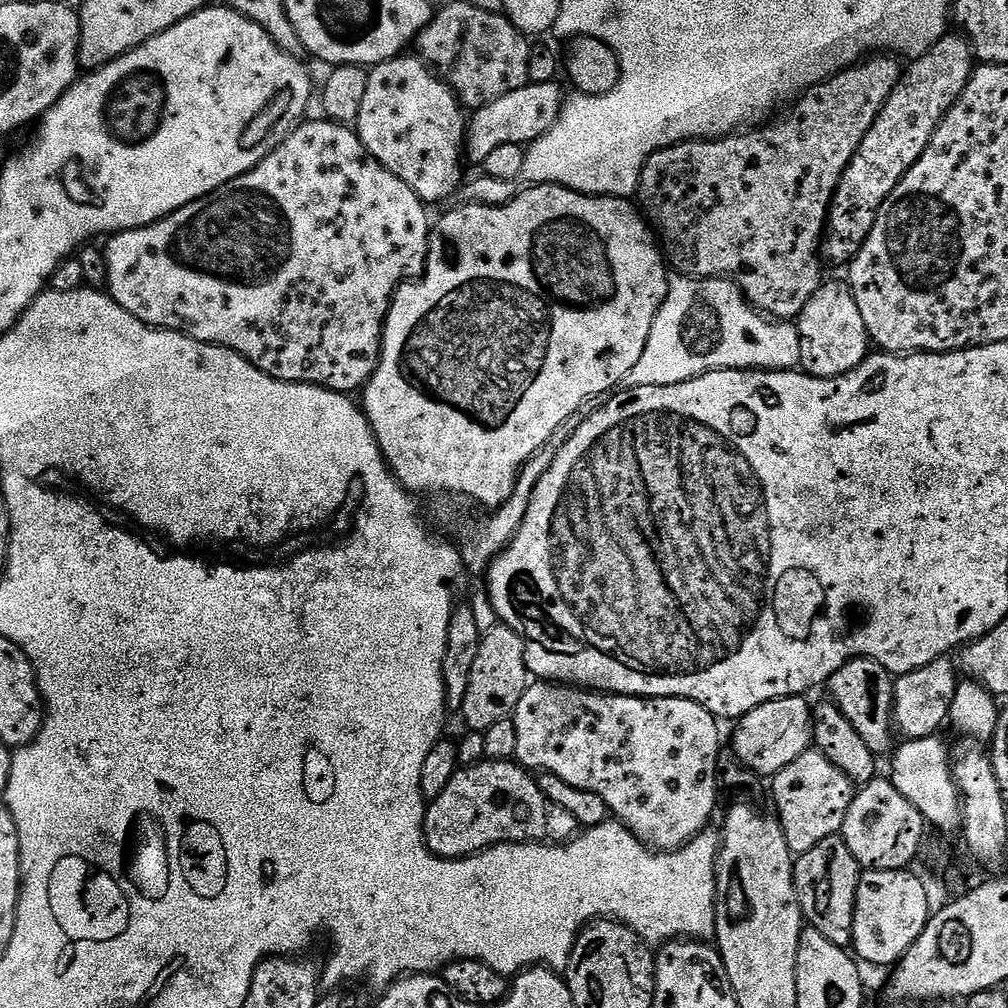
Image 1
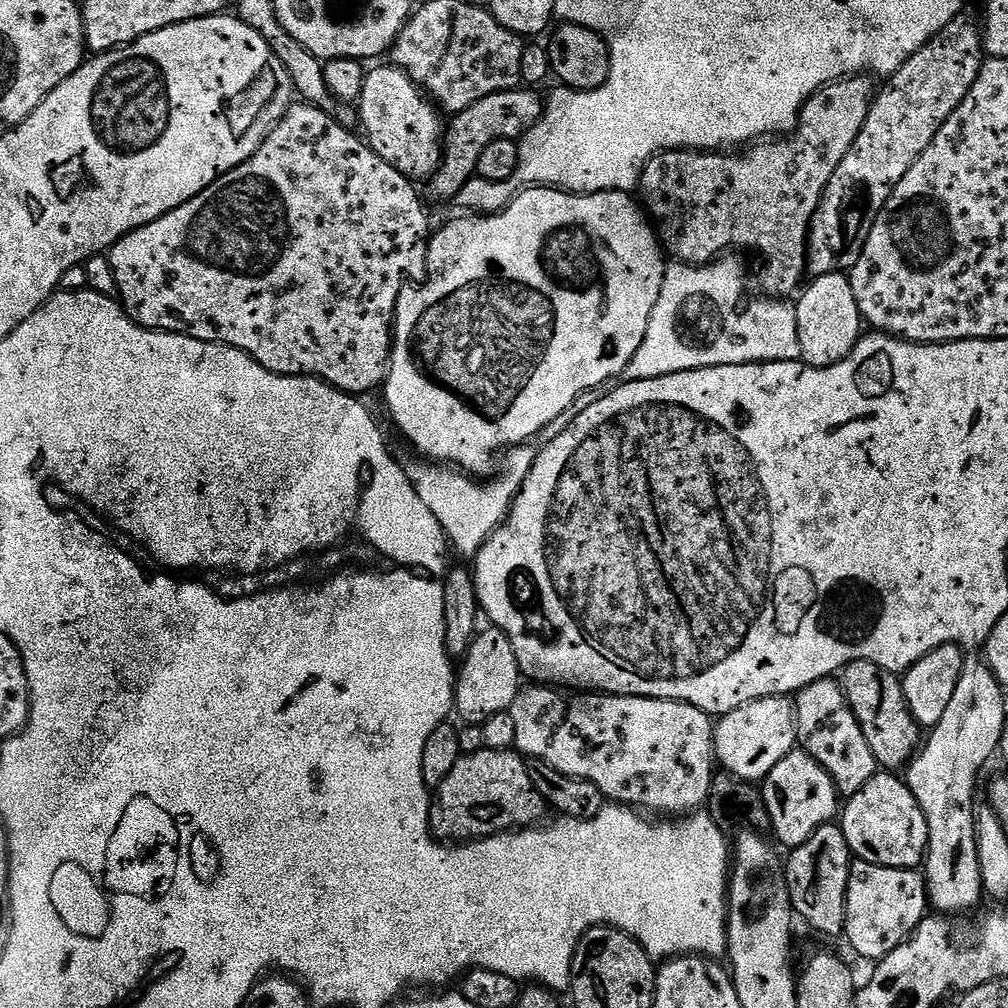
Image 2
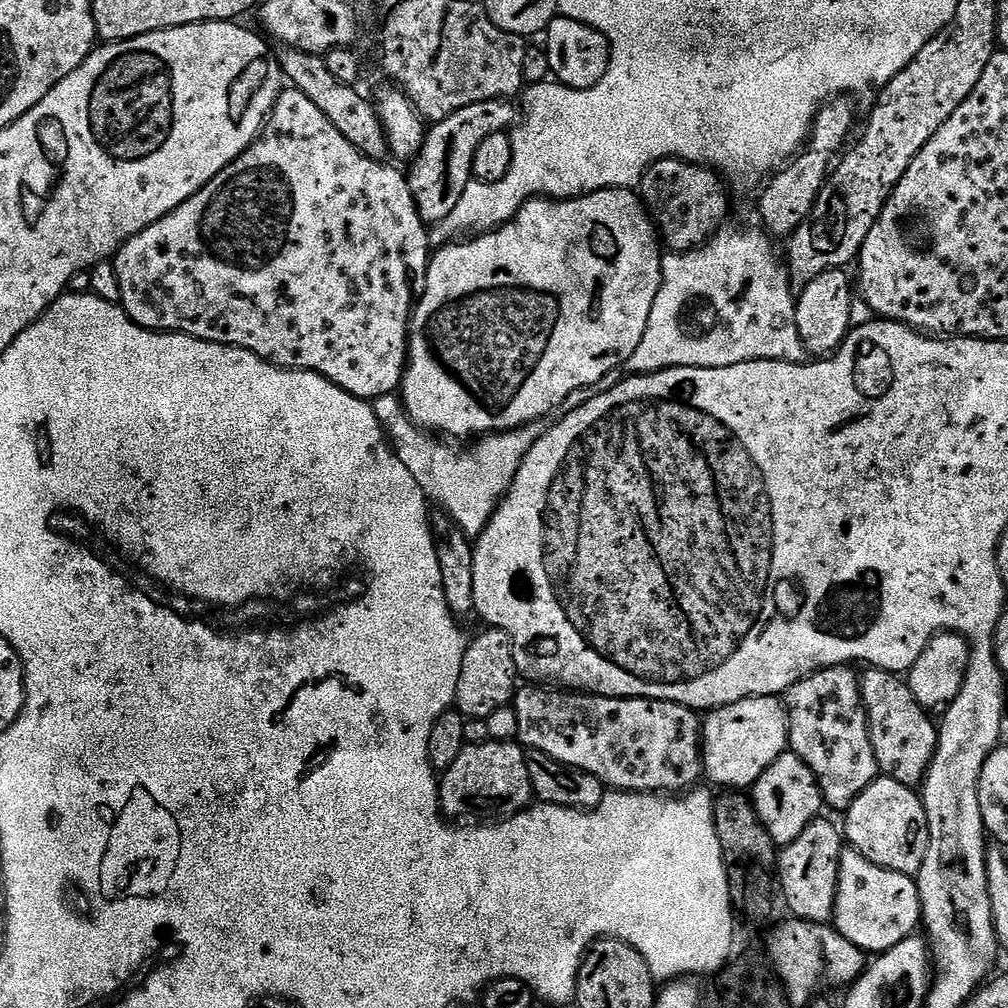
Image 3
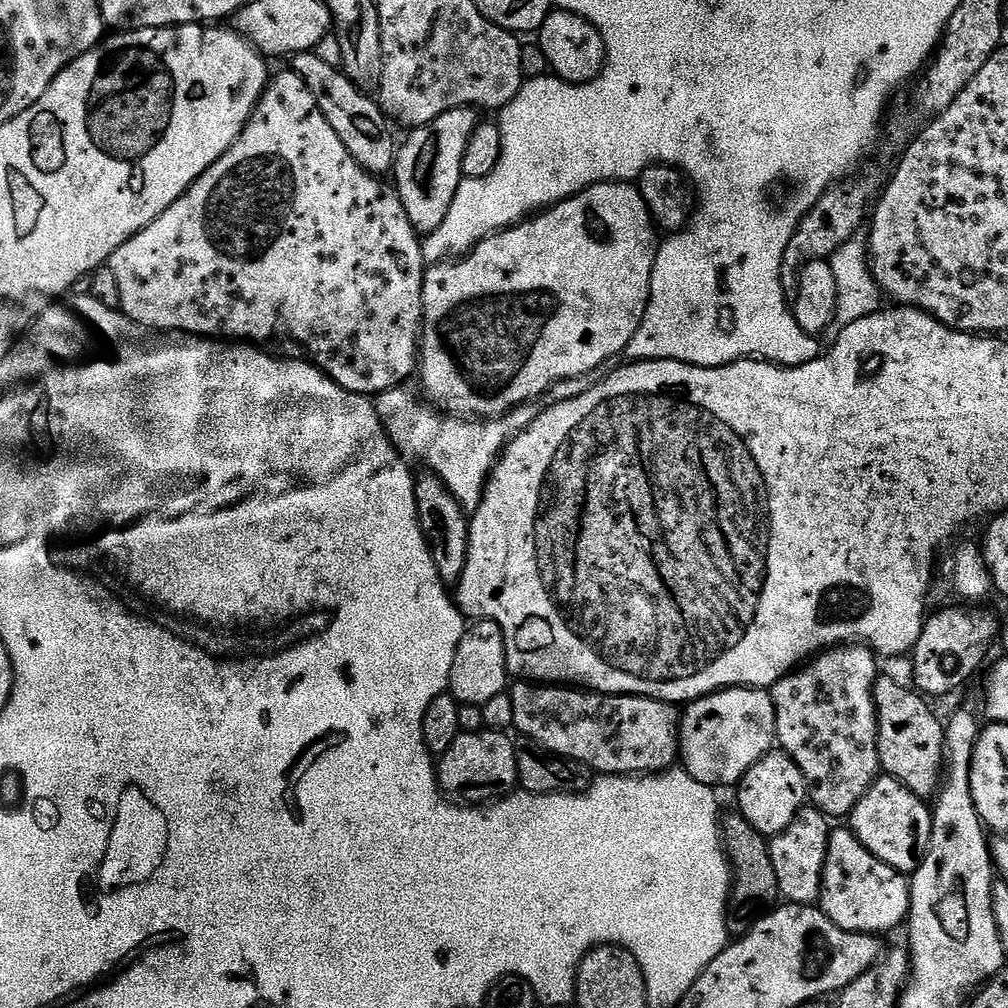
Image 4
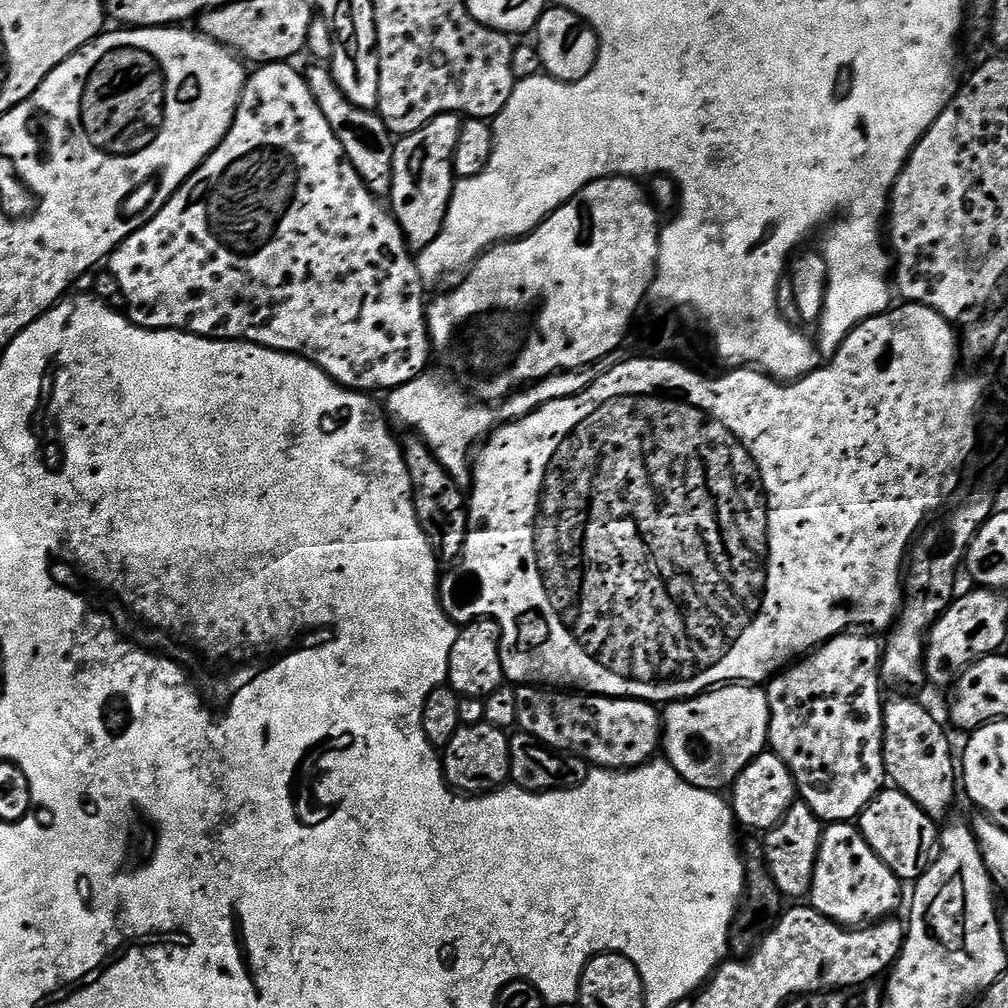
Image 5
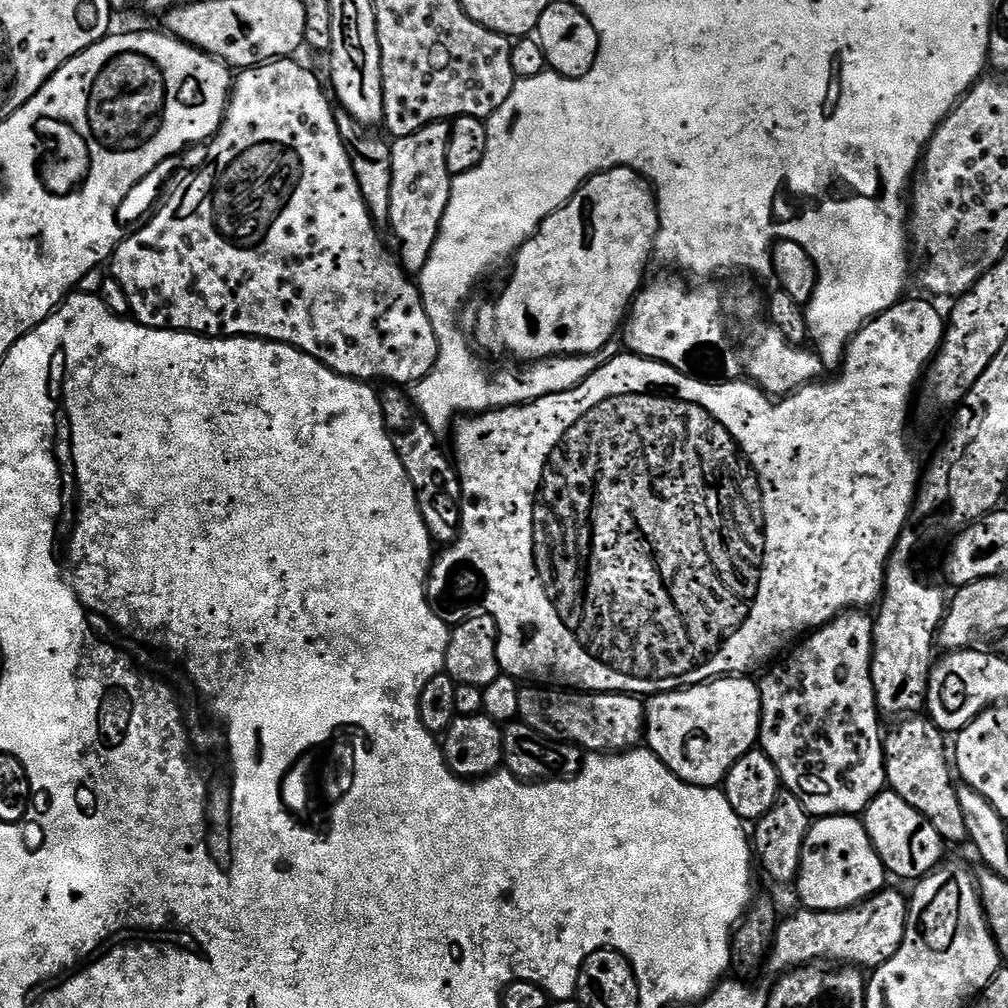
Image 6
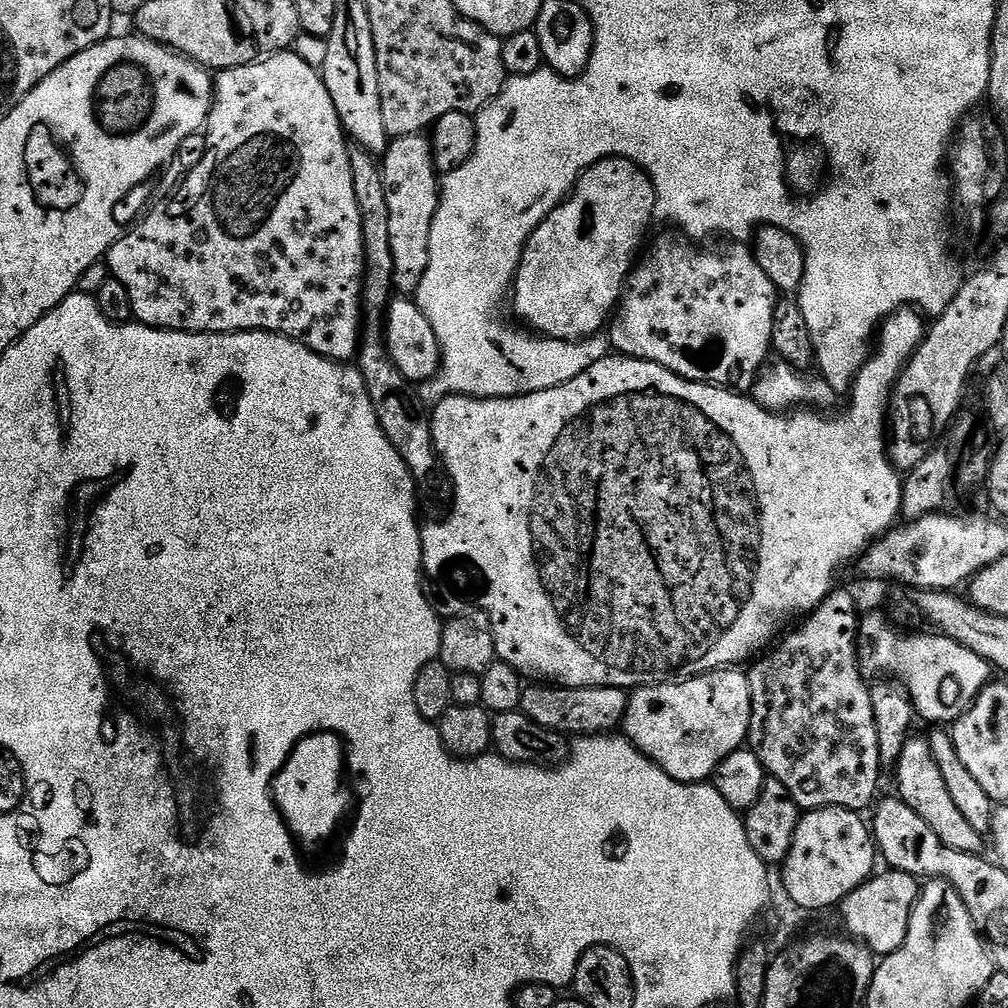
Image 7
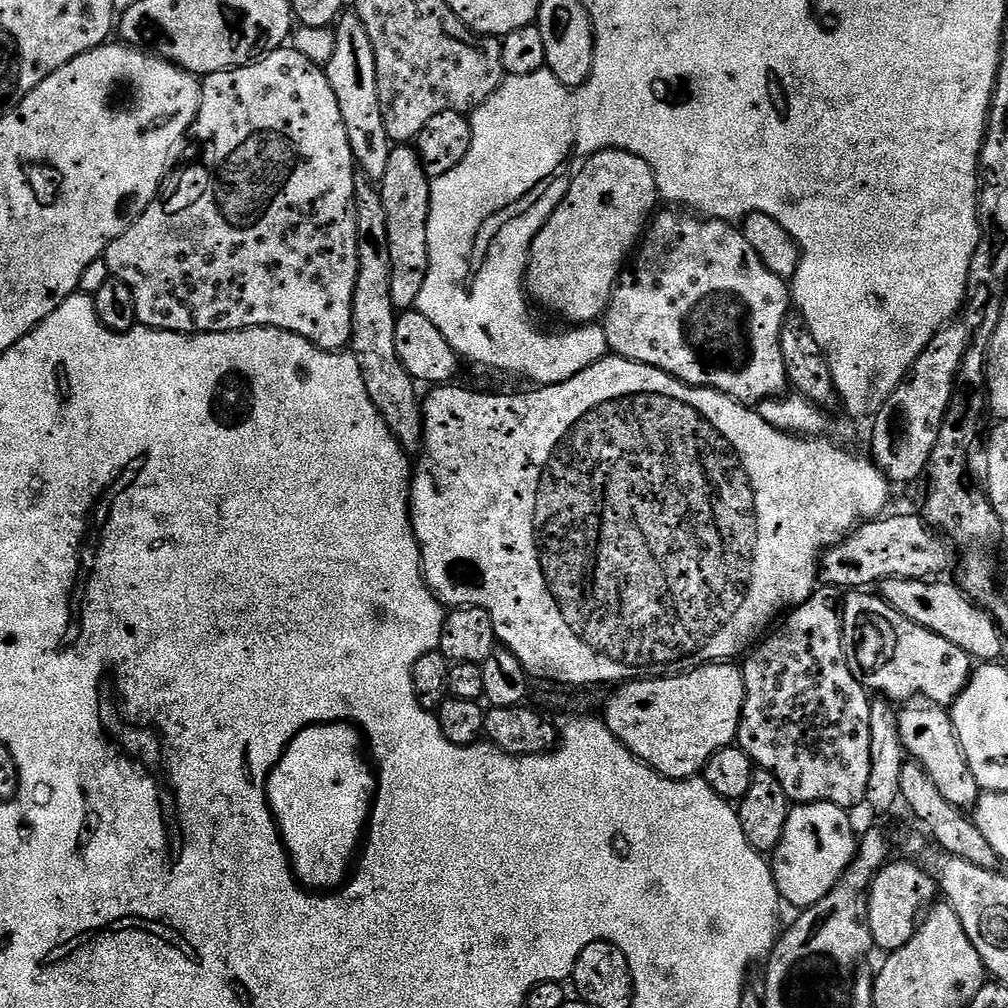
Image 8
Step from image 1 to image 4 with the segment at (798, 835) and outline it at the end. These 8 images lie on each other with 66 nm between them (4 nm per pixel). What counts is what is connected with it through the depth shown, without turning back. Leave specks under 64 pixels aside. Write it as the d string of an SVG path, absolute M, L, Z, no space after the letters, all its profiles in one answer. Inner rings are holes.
M783 750L767 752L757 764L750 766L750 770L740 779L738 791L738 810L750 826L754 826L754 830L769 838L782 834L782 830L794 822L810 796L802 770L798 770L796 763Z

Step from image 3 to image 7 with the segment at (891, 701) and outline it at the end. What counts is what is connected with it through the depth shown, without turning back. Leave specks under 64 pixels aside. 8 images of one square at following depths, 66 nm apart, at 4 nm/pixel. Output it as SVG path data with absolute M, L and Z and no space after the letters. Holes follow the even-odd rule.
M909 735L894 769L899 798L914 810L951 850L983 853L985 837L978 830L974 830L974 826L970 826L970 822L962 818L962 810L954 806L954 798L950 798L950 786L946 786L946 778L934 758L931 739L927 735L916 735Z

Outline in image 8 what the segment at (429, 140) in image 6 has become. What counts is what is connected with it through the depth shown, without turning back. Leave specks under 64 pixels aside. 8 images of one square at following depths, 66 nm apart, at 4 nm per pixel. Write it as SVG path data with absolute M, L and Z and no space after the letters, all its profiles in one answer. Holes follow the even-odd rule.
M393 147L386 174L378 187L382 206L386 206L386 231L390 237L390 294L397 313L403 314L416 308L418 294L422 294L422 282L426 282L428 273L426 230L430 218L432 180L426 174L415 147Z

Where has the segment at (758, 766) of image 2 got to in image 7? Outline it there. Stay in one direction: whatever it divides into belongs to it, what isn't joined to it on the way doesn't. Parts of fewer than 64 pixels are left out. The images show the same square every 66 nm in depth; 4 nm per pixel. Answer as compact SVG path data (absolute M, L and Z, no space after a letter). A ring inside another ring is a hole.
M729 666L715 672L705 672L703 676L691 676L688 680L670 684L650 684L635 689L628 698L622 732L642 755L650 757L662 771L670 774L670 778L683 784L698 784L711 781L716 775L718 765L727 756L745 747L751 713L747 671Z

